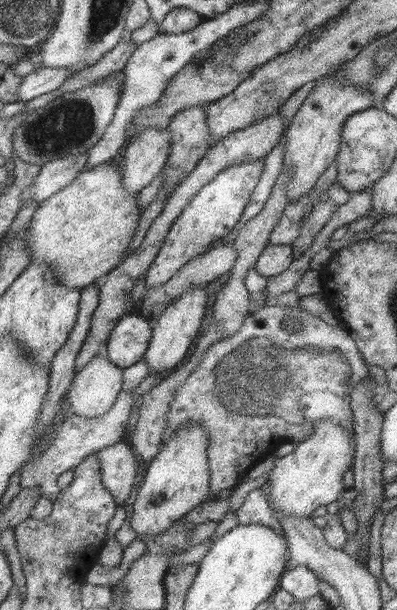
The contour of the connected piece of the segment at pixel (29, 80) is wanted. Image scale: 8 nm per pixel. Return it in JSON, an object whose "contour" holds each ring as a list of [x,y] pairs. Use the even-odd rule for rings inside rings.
{"contour":[[[43,66],[36,68],[31,74],[22,77],[16,94],[18,101],[26,102],[35,96],[41,96],[41,94],[57,89],[69,75],[70,72],[67,69]]]}

